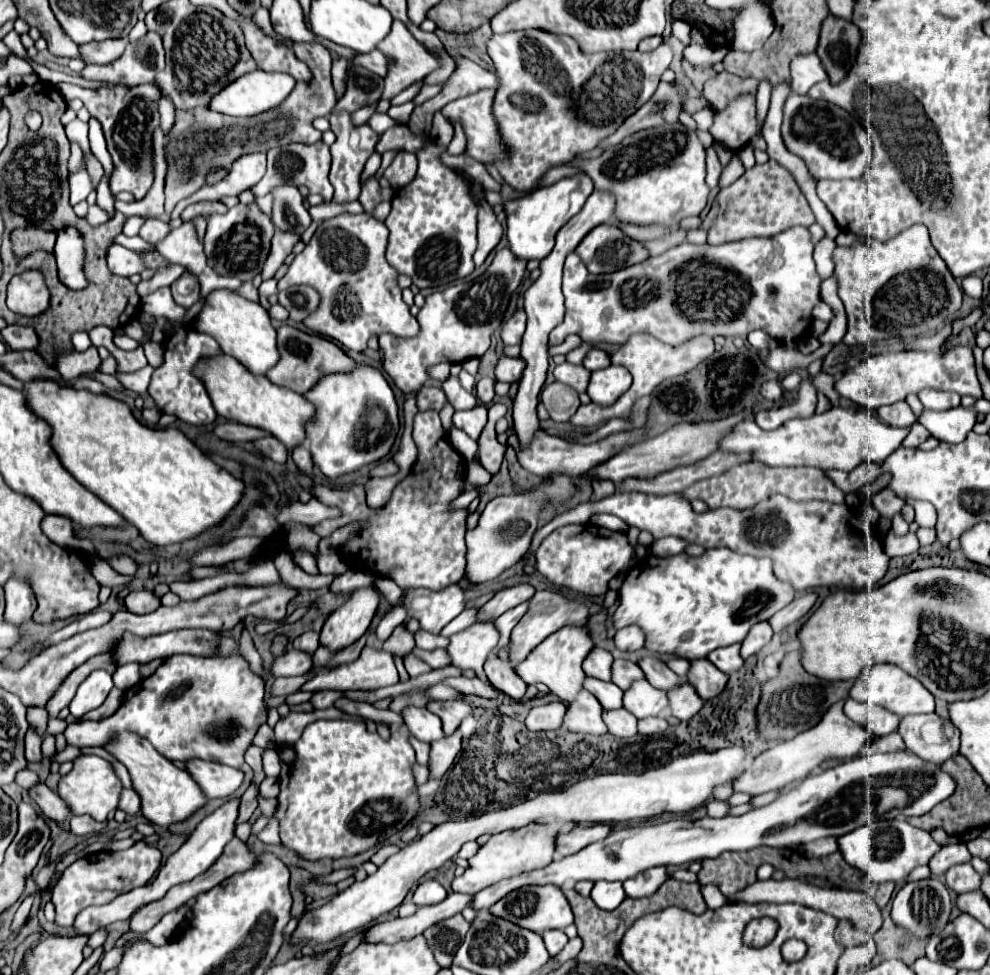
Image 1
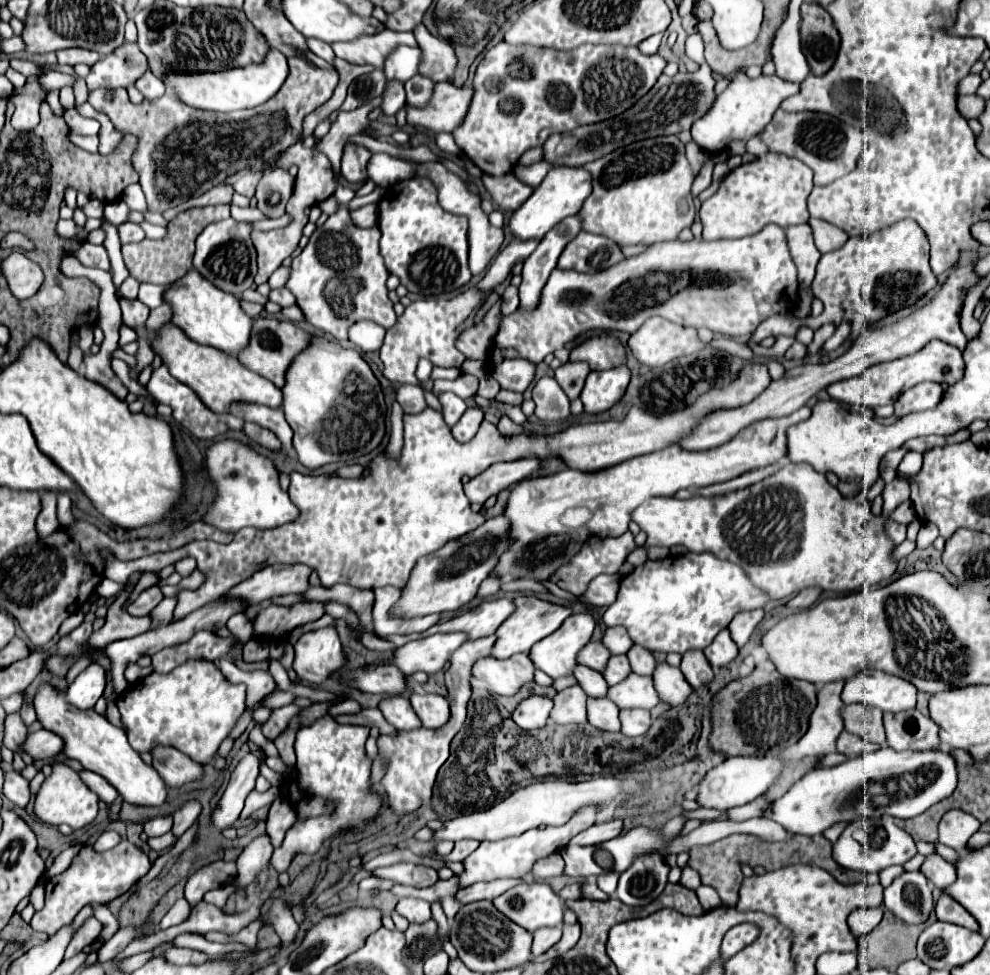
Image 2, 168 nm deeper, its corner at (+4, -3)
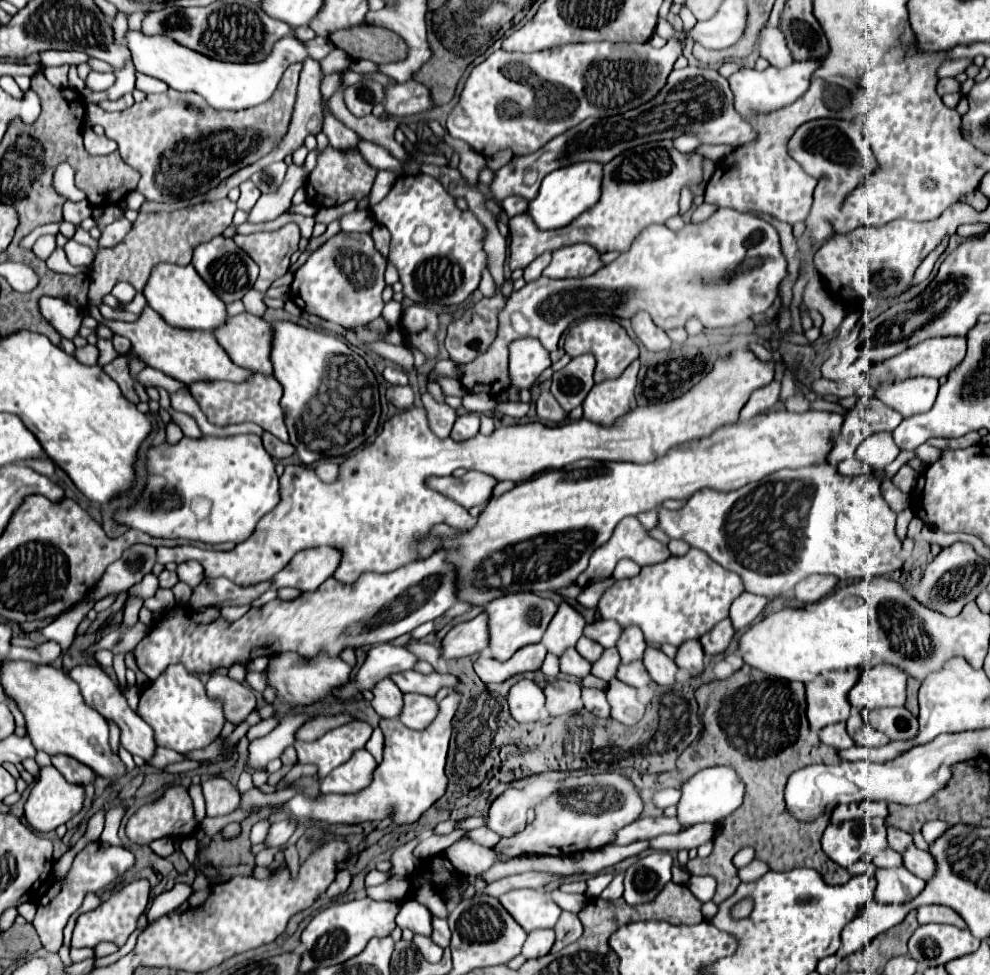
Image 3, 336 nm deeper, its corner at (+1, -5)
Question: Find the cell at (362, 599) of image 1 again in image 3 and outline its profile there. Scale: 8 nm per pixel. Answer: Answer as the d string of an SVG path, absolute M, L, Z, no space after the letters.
M319 651L315 657L305 659L297 653L283 653L277 659L269 659L269 685L277 687L277 697L283 703L303 703L311 705L331 693L333 687L339 687L349 681L351 665L345 663L339 655L329 655L327 651Z

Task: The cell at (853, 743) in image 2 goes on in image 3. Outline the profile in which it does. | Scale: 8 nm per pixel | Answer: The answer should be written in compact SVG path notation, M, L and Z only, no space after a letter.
M837 723L833 727L825 727L825 731L819 731L819 737L825 745L831 745L835 747L837 751L841 749L849 749L855 745L855 741L849 737L847 729L845 729L845 723Z

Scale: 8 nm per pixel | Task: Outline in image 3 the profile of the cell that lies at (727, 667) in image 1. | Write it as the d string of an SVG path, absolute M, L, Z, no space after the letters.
M723 619L721 623L717 623L717 627L713 627L713 631L705 633L699 641L703 645L705 655L713 657L713 655L719 655L719 653L727 651L727 647L731 645L733 635L735 635L735 631L733 631L731 621L729 619Z

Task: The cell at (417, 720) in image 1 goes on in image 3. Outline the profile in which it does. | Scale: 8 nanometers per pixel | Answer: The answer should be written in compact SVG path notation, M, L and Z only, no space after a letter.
M383 679L381 683L377 683L377 687L373 689L373 709L385 717L385 719L397 719L401 715L403 709L403 693L399 691L399 687L391 681L391 679Z

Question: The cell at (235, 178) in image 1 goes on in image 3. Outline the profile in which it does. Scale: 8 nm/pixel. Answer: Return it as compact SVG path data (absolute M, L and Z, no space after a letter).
M245 181L245 183L241 183L241 197L239 197L239 201L237 201L237 207L239 209L243 209L243 211L251 211L251 207L257 203L257 199L259 199L259 189L251 183L251 181Z

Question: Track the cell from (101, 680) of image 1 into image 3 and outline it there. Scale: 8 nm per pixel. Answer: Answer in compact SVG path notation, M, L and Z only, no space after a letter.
M79 665L75 667L69 677L79 685L81 695L85 699L85 703L89 703L91 709L99 711L101 715L105 715L109 721L115 721L120 729L120 743L131 753L131 755L139 755L145 761L151 761L157 749L155 737L153 737L153 729L127 705L127 699L121 695L119 687L109 679L109 675L99 667L99 665Z

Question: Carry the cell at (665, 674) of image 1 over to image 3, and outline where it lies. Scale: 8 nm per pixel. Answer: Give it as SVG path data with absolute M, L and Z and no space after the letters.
M639 627L623 629L621 643L617 643L617 649L619 649L619 655L621 655L623 663L633 663L637 659L643 659L647 643L645 643L645 639L641 635L641 629Z

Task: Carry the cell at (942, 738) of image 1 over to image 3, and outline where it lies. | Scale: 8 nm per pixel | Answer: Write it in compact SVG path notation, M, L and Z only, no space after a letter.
M907 707L863 711L865 721L877 731L883 731L891 741L909 741L919 733L919 721Z

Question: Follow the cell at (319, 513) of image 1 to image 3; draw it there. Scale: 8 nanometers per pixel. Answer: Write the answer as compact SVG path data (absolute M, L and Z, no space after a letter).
M259 435L183 437L177 445L151 447L147 453L149 483L139 503L115 519L153 537L183 537L203 543L241 543L279 501L275 463Z

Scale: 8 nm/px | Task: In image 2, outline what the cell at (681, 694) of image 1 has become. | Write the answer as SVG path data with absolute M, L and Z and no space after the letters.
M666 661L656 665L652 677L654 677L654 687L660 699L666 701L668 705L682 705L692 693L692 687L684 679L682 671L678 667L668 665Z

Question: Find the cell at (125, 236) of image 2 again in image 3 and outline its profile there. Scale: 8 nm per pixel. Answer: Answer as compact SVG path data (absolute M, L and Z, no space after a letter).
M119 219L111 225L107 225L103 231L101 231L101 239L99 239L99 245L101 247L113 247L113 245L119 245L127 233L131 231L131 223L127 219Z

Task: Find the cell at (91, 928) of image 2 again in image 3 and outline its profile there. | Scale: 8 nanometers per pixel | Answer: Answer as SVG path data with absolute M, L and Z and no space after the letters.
M133 881L125 885L119 893L111 895L109 901L103 901L101 907L79 915L75 931L73 931L73 941L71 947L95 947L101 941L111 941L115 945L123 945L127 937L137 929L137 919L147 911L147 901L149 901L149 881Z

